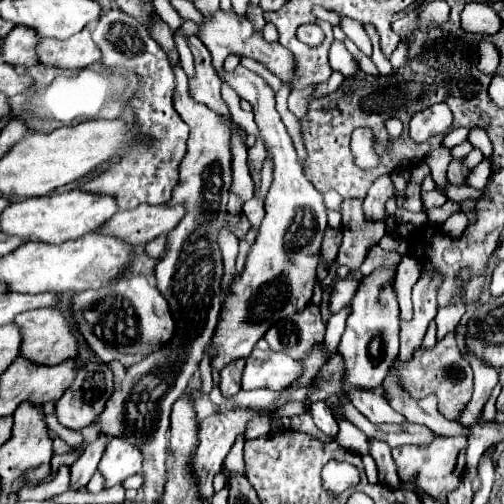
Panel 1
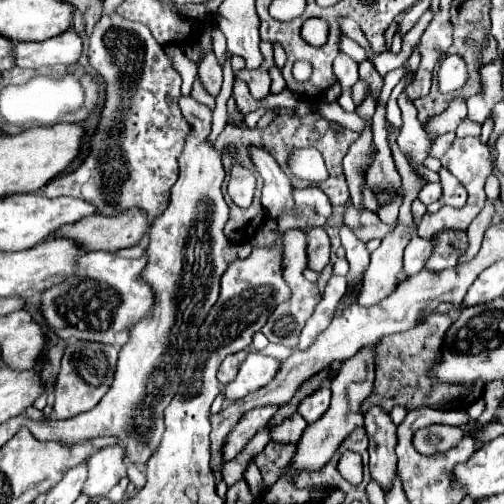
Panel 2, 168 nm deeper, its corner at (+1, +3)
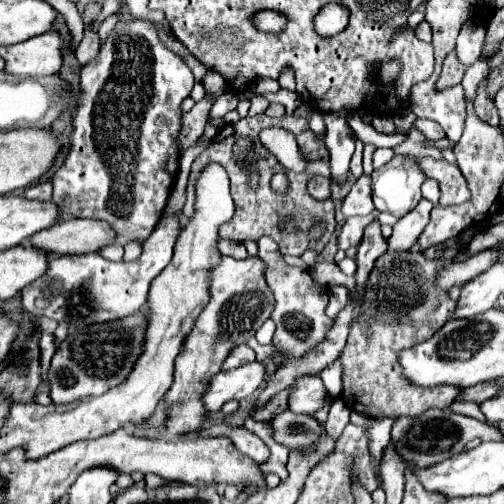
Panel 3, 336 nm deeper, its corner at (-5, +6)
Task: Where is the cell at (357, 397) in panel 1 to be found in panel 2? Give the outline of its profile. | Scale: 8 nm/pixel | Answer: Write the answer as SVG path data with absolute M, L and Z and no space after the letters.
M372 407L364 415L364 427L370 437L370 473L384 491L390 491L396 475L396 425L382 407Z

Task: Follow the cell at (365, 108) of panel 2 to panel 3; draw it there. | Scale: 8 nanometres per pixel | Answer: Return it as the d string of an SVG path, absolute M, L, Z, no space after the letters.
M358 142L355 147L355 152L352 155L350 161L350 172L356 177L359 178L363 175L363 150L364 144Z

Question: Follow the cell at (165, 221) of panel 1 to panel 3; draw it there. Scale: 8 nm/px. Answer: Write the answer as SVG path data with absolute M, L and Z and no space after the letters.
M72 218L68 222L46 228L44 232L36 232L36 236L32 236L28 242L52 254L88 254L108 246L114 242L114 238L116 232L112 232L108 222Z

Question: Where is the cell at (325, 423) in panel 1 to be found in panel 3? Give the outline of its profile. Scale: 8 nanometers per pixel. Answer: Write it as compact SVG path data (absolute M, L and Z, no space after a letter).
M302 376L294 382L294 392L290 394L290 410L296 414L314 414L320 408L324 408L328 400L330 400L330 394L326 392L320 376Z

